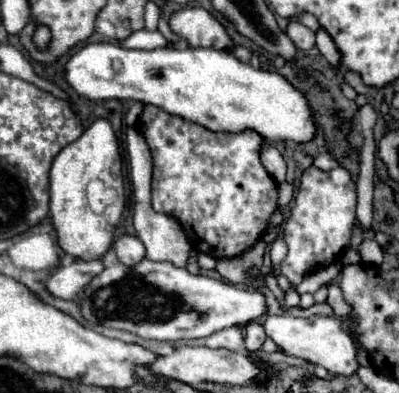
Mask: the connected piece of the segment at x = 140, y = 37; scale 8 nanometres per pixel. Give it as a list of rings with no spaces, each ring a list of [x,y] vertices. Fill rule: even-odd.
[[[136,31],[134,35],[126,37],[120,41],[122,47],[126,49],[158,49],[158,47],[166,47],[168,41],[162,37],[160,31]]]

